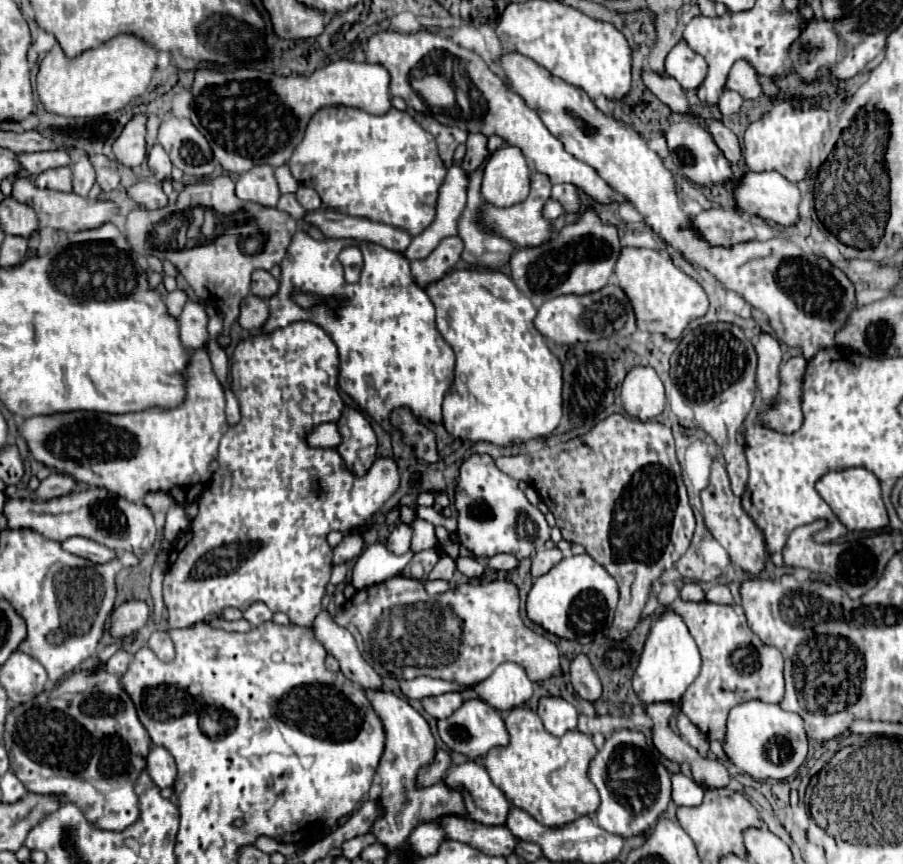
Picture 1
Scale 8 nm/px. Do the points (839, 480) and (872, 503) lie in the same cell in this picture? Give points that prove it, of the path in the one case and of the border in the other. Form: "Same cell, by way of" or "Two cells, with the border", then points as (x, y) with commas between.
Same cell, by way of (867, 503)

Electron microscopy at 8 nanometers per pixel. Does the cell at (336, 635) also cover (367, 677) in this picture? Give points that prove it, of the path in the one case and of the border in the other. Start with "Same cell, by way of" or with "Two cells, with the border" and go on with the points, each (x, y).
Same cell, by way of (354, 655)

